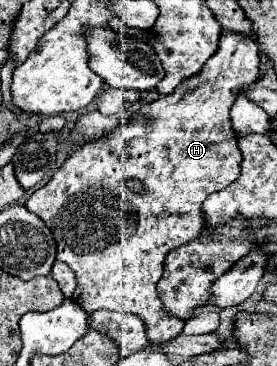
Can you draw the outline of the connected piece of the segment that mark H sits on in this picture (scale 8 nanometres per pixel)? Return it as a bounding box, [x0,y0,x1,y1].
[25,29,259,343]

